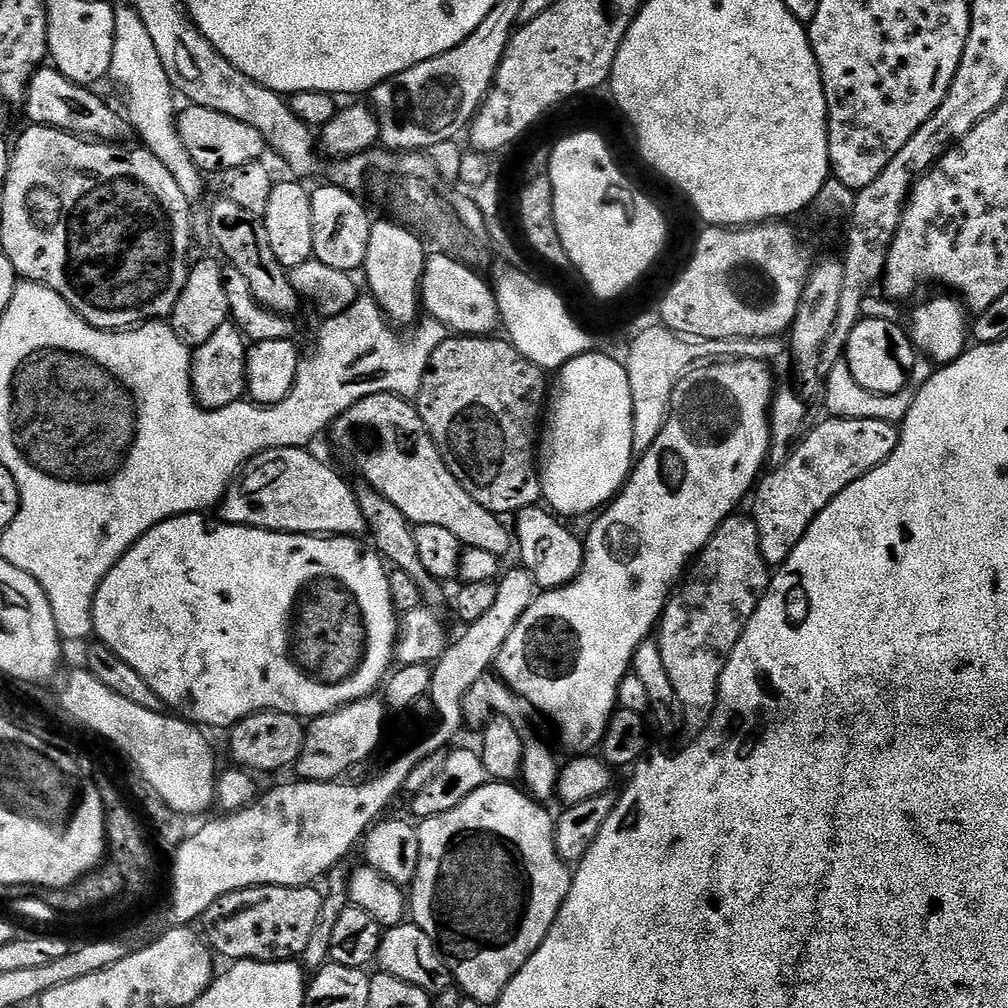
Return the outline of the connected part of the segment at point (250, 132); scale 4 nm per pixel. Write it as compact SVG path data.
M193 104L179 113L176 129L182 138L182 146L186 154L200 167L205 174L217 172L223 174L234 170L234 166L246 166L246 162L254 162L263 157L266 145L262 134L254 130L254 126L246 126L246 122L238 122L238 118L230 118L230 114L218 114L218 110L206 110Z

